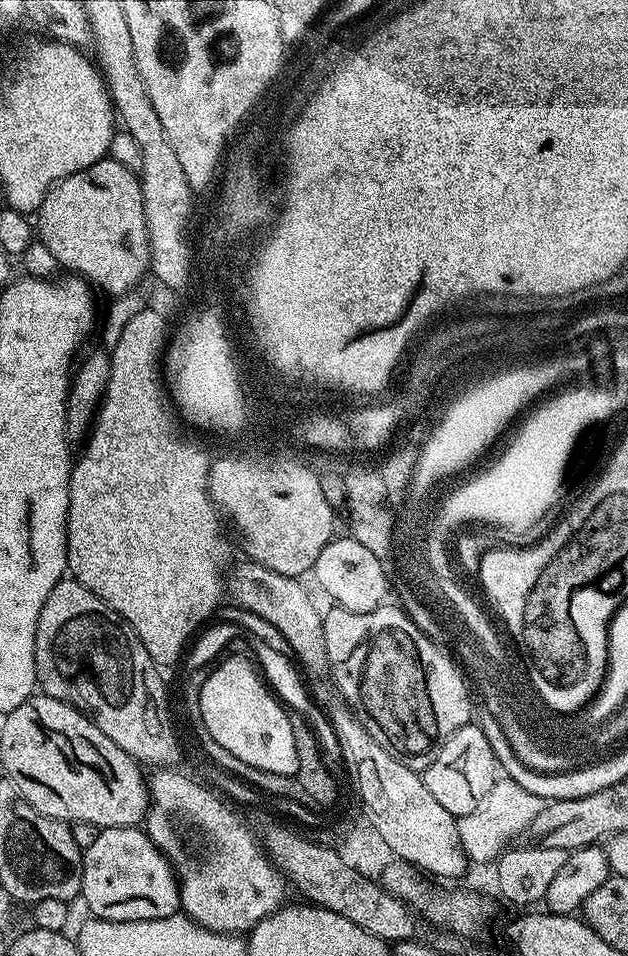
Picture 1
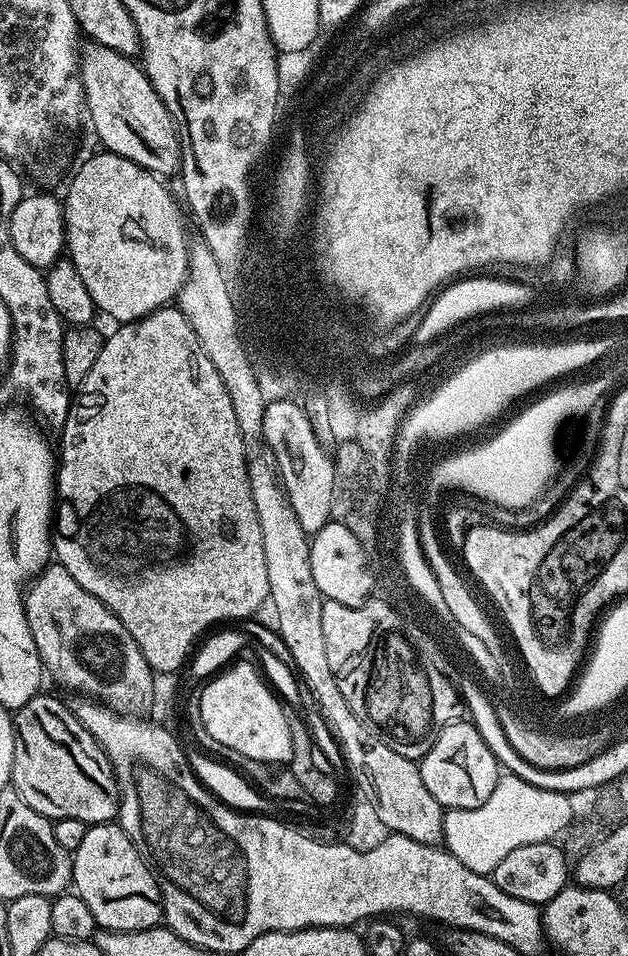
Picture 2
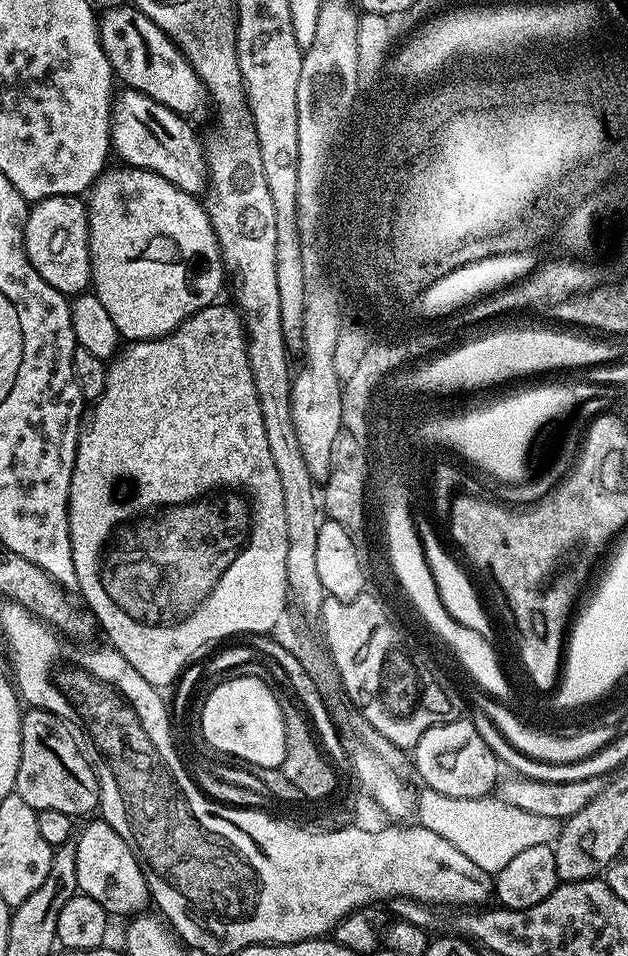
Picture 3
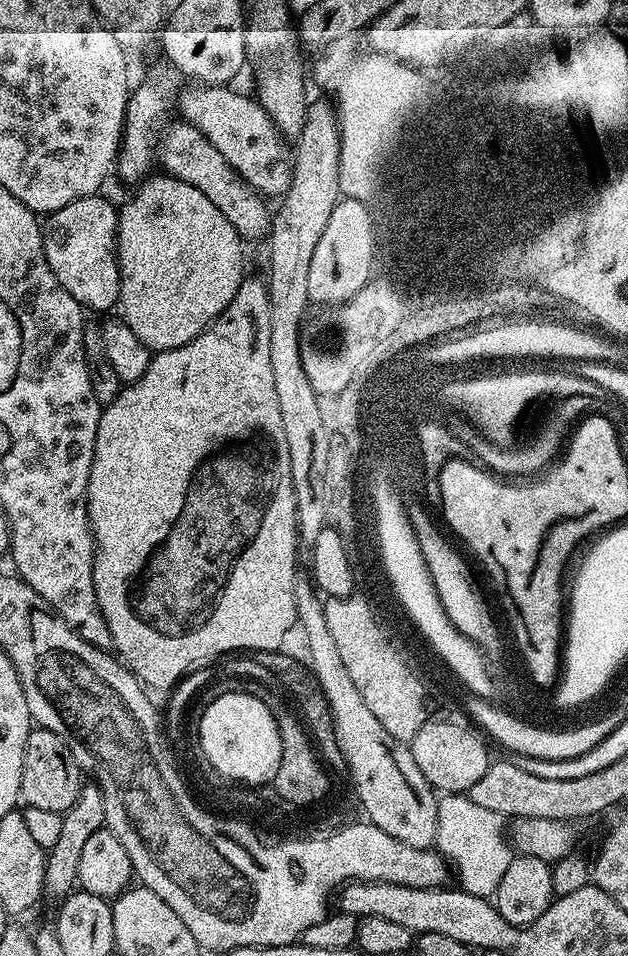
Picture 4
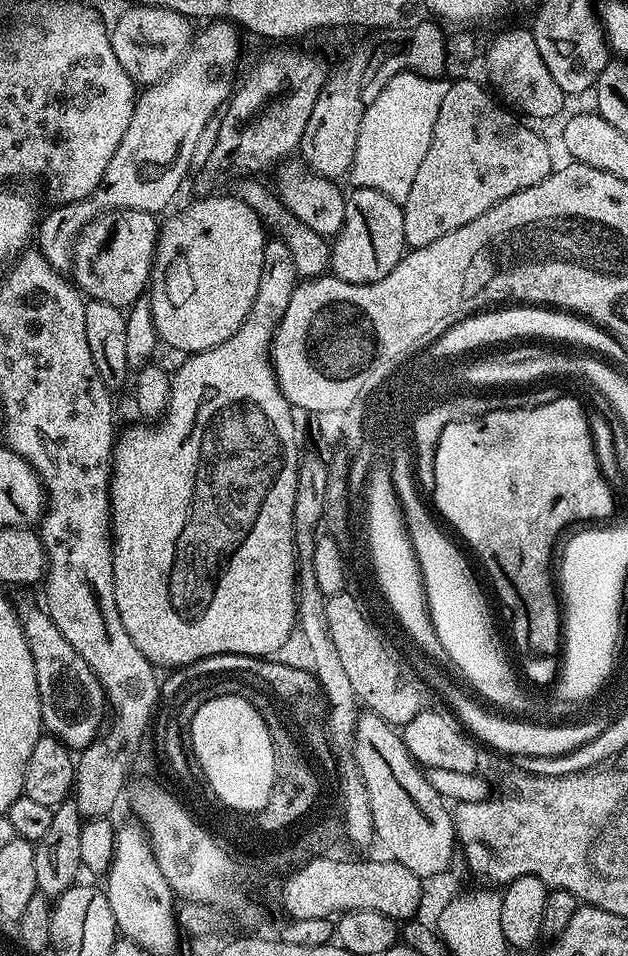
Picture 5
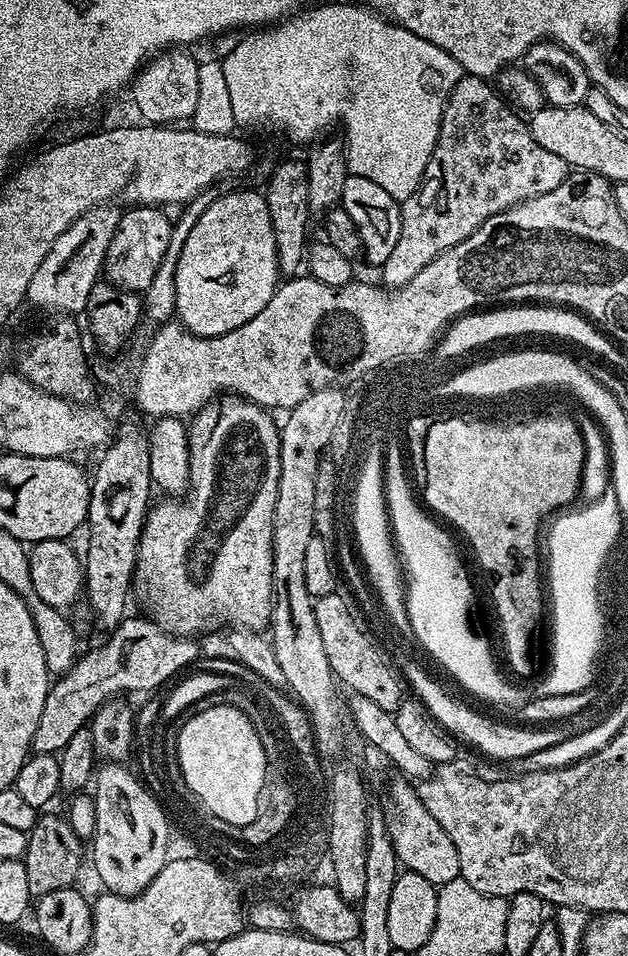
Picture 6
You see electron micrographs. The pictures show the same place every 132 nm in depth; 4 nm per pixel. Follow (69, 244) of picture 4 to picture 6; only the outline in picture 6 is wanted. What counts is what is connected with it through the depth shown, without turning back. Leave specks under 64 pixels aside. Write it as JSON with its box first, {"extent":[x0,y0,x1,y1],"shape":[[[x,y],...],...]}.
{"extent":[102,206,173,294],"shape":[[[132,206],[121,215],[104,259],[102,276],[107,283],[137,294],[147,291],[170,244],[173,221],[164,212],[167,211],[160,206]]]}

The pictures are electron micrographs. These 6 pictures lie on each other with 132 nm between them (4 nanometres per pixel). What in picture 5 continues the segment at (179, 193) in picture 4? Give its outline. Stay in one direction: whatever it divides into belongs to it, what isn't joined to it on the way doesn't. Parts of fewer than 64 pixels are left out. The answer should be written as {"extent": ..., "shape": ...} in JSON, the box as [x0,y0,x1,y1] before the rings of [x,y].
{"extent":[146,194,266,354],"shape":[[[204,194],[196,198],[200,200],[186,205],[177,216],[170,217],[165,224],[163,221],[158,228],[156,252],[152,258],[152,275],[146,289],[146,297],[152,311],[152,322],[159,336],[159,343],[164,346],[169,344],[170,347],[177,348],[180,354],[210,350],[214,346],[226,342],[226,338],[233,336],[244,325],[244,319],[252,312],[254,294],[258,294],[258,282],[262,278],[262,270],[264,269],[264,250],[266,247],[266,229],[264,224],[254,214],[254,210],[250,206],[246,206],[246,202],[240,200],[239,196],[235,194],[229,194],[229,196],[212,195],[216,194]]]}

